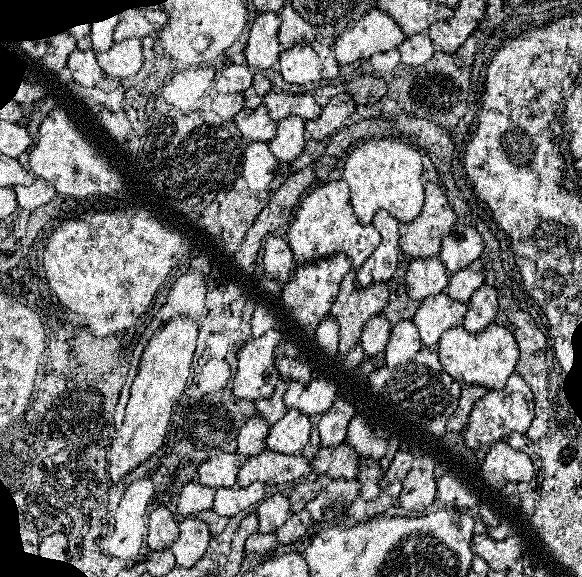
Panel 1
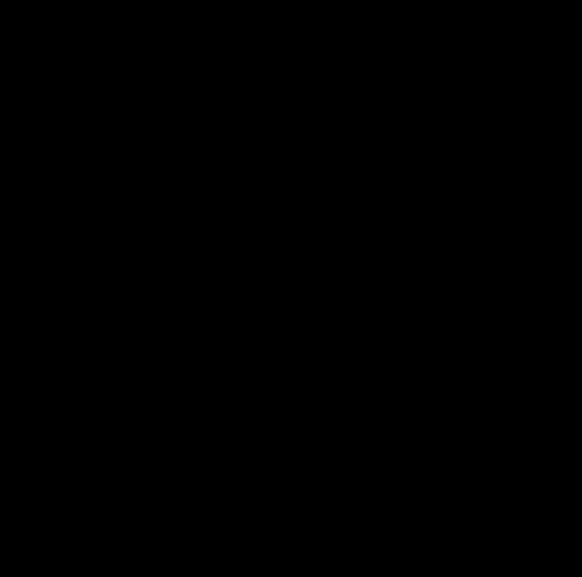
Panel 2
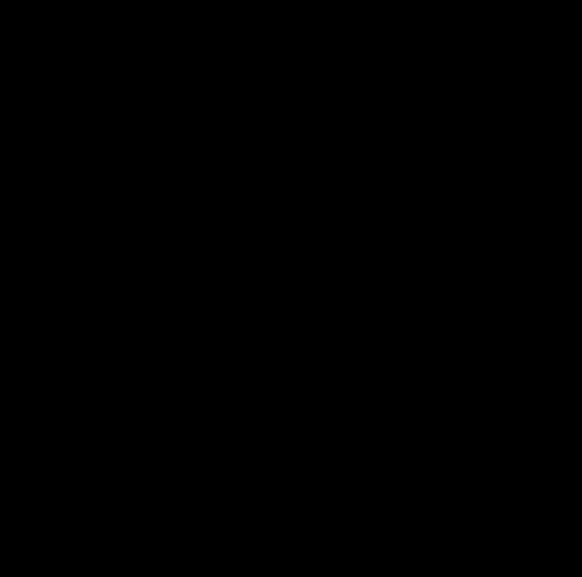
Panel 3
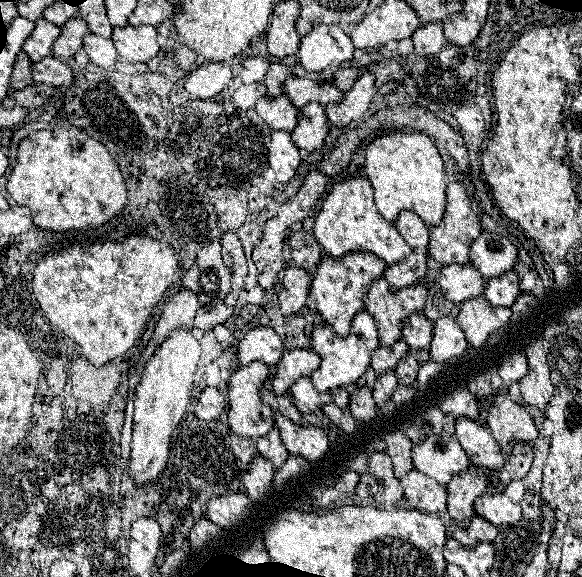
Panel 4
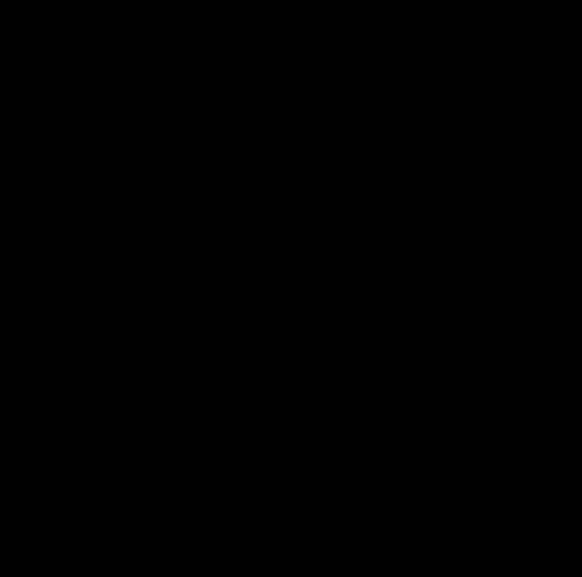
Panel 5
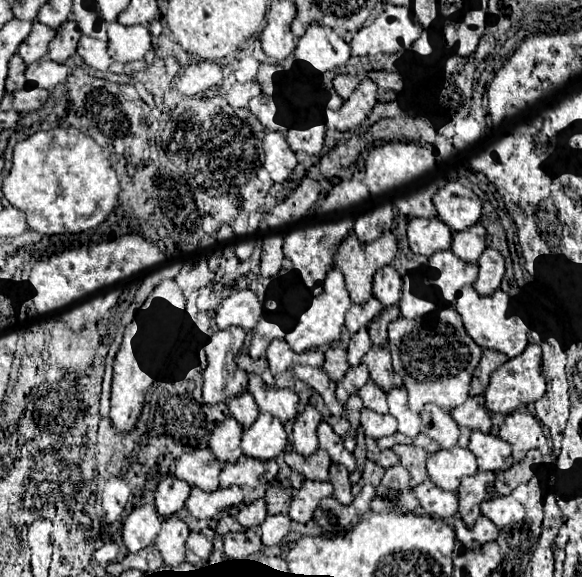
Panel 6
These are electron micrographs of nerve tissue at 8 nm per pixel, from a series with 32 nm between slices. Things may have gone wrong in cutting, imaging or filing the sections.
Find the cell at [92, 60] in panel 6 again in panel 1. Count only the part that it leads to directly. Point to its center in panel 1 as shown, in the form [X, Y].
[84, 64]

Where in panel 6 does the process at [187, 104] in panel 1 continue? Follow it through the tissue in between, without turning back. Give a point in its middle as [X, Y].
[195, 81]

